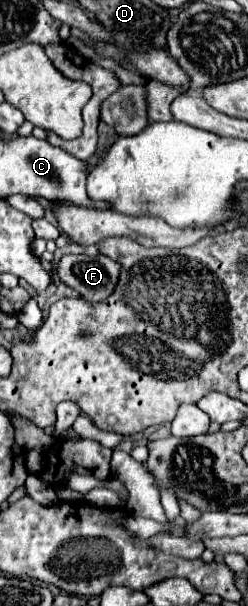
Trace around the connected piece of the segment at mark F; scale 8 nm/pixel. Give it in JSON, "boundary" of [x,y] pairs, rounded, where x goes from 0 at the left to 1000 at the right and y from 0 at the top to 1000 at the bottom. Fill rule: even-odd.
{"boundary":[[[270,419],[222,439],[222,455],[359,498],[423,498],[480,465],[480,449],[488,439],[415,419]]]}

